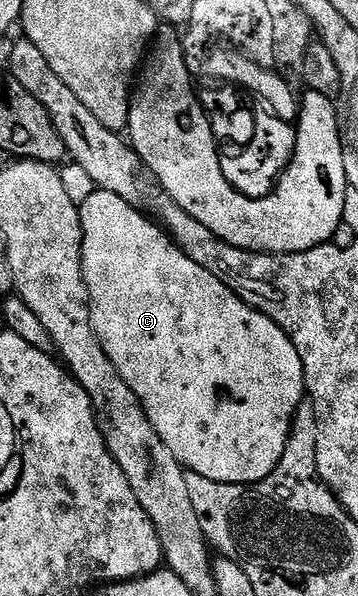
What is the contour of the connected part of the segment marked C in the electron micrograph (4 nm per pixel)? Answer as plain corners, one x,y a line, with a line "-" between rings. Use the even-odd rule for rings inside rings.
94,190
80,206
78,216
82,222
82,272
86,292
90,294
94,332
104,353
108,353
108,361
112,361
112,365
116,365
116,373
124,377
124,385
136,393
140,405
146,410
148,421
152,421
152,429
160,433
160,441
172,449
172,457
176,457
176,461
187,471
200,473
200,477
208,477
208,481
248,484
268,477
272,469
276,469
280,457
284,457
290,426
294,424
294,415
306,395
304,365
300,361
300,353
296,353
296,345
292,345
289,337
263,311
250,307
240,296
232,293
232,289
228,289
220,277
212,277
204,265
196,265
196,261
185,255
153,219
128,205
128,201
116,197
116,193

